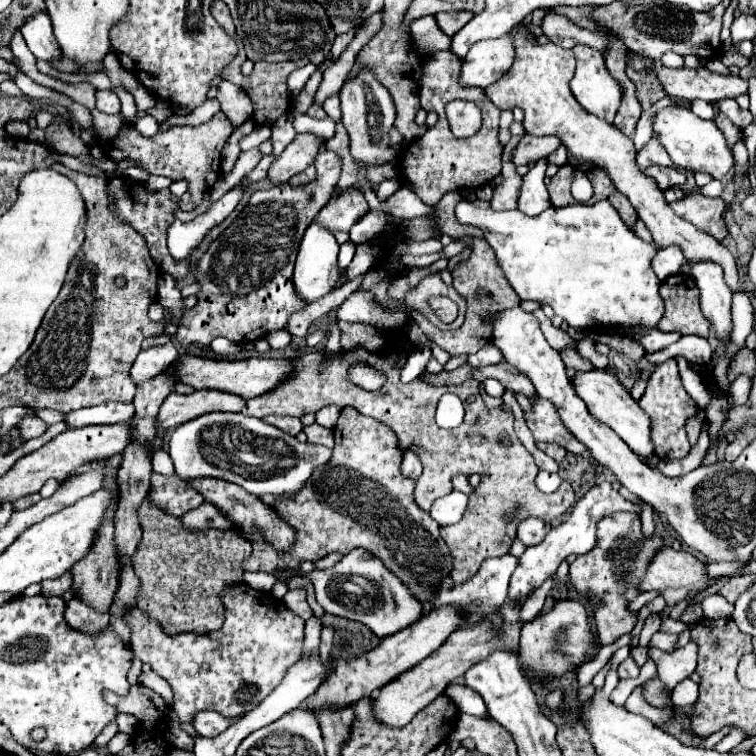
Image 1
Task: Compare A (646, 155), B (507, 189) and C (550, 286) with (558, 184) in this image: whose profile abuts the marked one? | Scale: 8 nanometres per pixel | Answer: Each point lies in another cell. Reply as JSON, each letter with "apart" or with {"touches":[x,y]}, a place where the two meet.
{"A":"apart","B":"apart","C":{"touches":[562,206]}}

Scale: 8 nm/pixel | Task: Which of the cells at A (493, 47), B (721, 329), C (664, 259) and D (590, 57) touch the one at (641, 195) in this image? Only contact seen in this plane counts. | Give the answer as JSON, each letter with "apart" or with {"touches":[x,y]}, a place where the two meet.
{"A":{"touches":[509,68]},"B":{"touches":[722,270]},"C":{"touches":[679,247]},"D":{"touches":[577,99]}}

